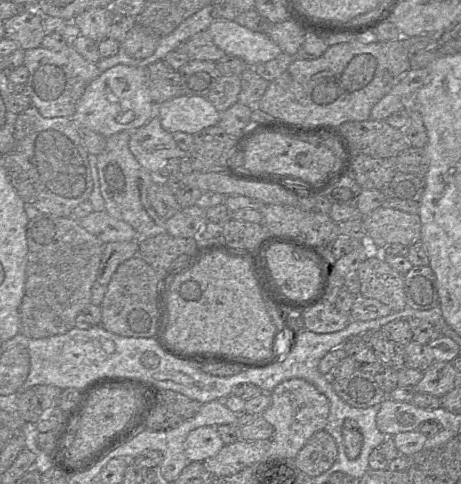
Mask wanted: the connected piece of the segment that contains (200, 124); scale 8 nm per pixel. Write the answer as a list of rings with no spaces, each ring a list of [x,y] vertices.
[[[178,95],[156,106],[162,128],[171,133],[183,132],[195,135],[218,125],[220,114],[206,98],[194,95]]]

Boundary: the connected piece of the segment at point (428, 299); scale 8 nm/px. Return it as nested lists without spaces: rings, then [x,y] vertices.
[[[430,265],[412,266],[403,277],[406,306],[417,310],[438,306],[437,279]]]

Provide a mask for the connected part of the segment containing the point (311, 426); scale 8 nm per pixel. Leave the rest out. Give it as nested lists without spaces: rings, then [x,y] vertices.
[[[292,378],[279,383],[270,395],[271,404],[261,415],[273,426],[271,455],[293,460],[312,435],[325,429],[329,415],[329,401],[314,385],[301,378]]]

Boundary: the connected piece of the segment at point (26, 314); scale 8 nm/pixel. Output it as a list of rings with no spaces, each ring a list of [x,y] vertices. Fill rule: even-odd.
[[[42,213],[29,219],[26,240],[26,280],[19,307],[19,333],[32,339],[63,334],[77,325],[77,316],[91,303],[91,289],[106,243],[86,231],[73,217]]]

